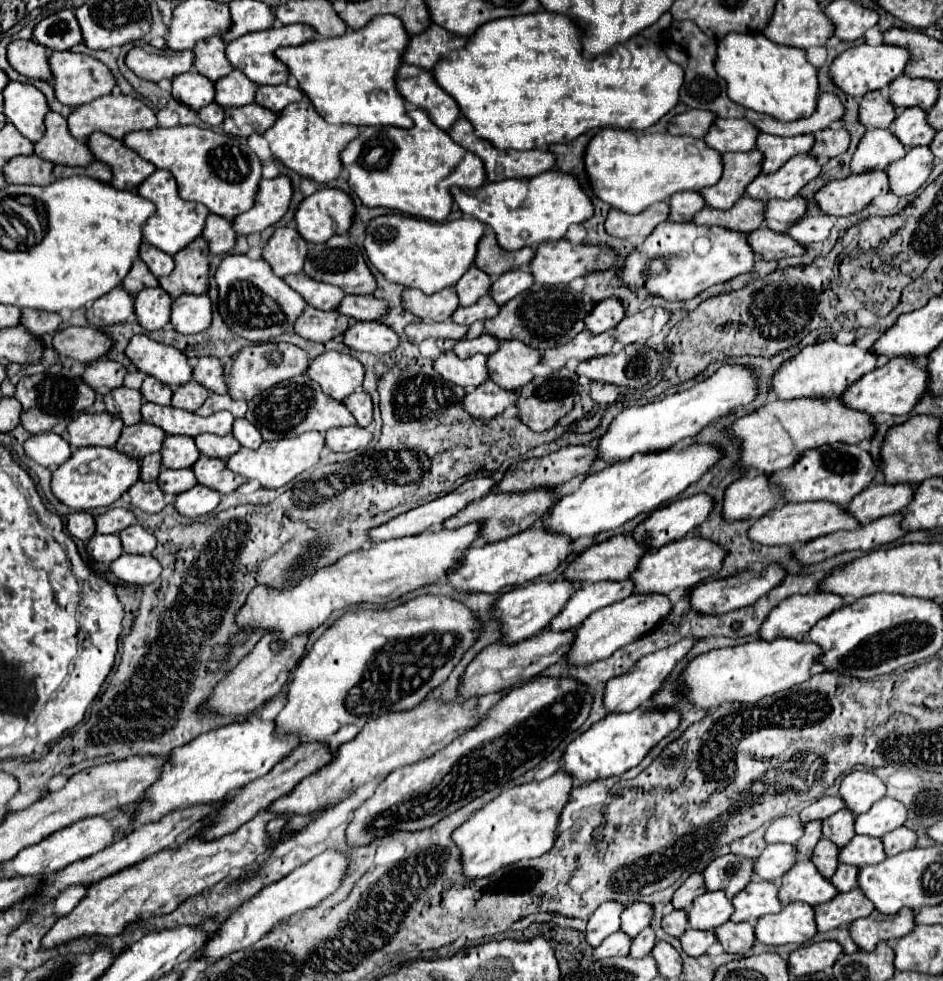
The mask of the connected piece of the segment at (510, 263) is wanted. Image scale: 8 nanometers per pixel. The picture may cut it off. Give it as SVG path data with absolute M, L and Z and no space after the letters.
M488 231L480 243L478 243L478 253L474 259L474 265L484 271L486 275L502 275L504 271L510 269L526 269L528 263L532 261L534 251L530 247L522 247L520 251L502 251L496 243L496 237L492 231Z

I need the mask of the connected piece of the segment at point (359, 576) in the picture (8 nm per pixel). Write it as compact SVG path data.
M468 523L458 529L432 529L404 539L380 541L366 551L362 549L344 555L334 565L302 579L290 591L254 587L254 591L248 595L246 605L236 615L236 621L240 627L262 627L272 631L280 641L310 633L320 627L332 611L356 603L384 605L388 601L400 599L410 591L436 583L448 573L448 567L456 567L456 559L460 559L460 555L464 555L464 551L480 537L480 531L480 523Z

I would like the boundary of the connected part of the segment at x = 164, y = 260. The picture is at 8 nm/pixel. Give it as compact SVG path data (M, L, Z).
M142 243L140 245L140 259L146 263L146 267L152 271L152 275L156 277L164 277L164 275L170 275L172 269L174 269L174 261L168 253L148 245L148 243Z

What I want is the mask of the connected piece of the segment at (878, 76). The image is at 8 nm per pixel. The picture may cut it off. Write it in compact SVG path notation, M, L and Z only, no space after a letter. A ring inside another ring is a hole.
M862 43L862 45L854 45L848 51L844 51L842 55L838 55L830 63L828 75L830 75L832 83L838 89L842 89L846 95L860 99L860 97L864 97L870 91L888 87L888 83L892 83L892 79L902 75L904 67L908 63L908 57L910 57L910 53L906 49L902 49L902 47L894 47L894 45L872 47L872 45Z

